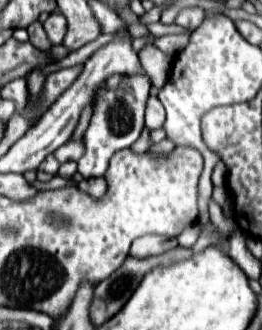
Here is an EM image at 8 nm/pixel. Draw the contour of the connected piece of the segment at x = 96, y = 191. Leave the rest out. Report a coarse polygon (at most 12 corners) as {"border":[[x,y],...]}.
{"border":[[84,179],[78,189],[100,199],[106,193],[106,181]]}

